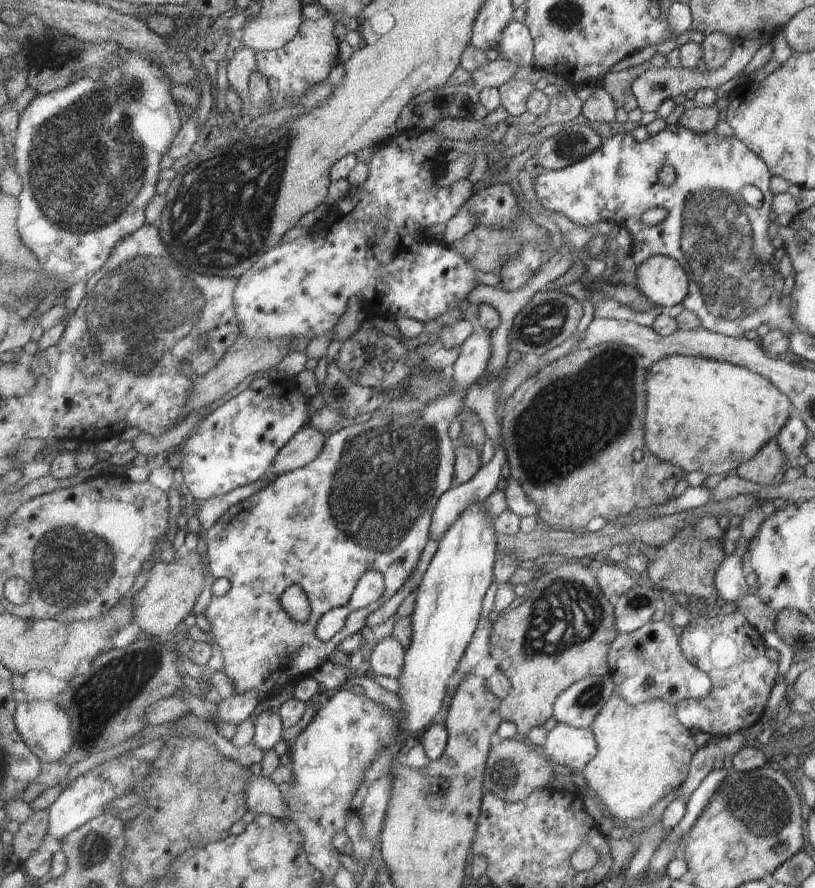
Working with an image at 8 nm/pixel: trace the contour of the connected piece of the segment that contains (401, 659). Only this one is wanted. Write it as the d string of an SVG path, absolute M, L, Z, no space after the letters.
M396 636L384 638L374 650L370 660L375 674L388 678L402 678L406 664L407 650Z

